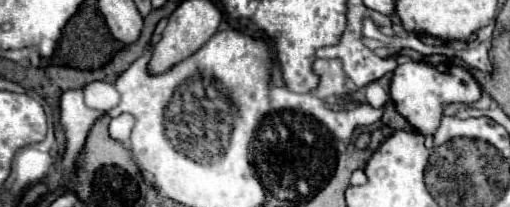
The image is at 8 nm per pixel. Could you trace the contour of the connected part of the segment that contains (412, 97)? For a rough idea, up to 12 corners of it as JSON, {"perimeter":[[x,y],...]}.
{"perimeter":[[398,65],[390,97],[432,147],[446,103],[474,103],[462,67]]}

